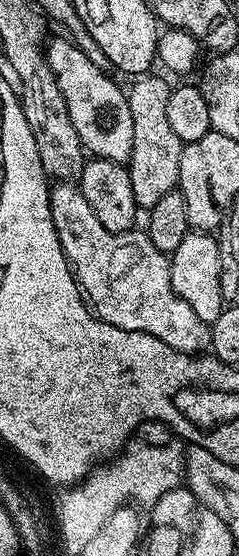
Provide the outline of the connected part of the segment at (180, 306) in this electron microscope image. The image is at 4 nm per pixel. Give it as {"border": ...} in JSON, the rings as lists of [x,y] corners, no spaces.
{"border":[[[58,182],[51,187],[50,213],[62,252],[66,255],[89,307],[99,320],[110,326],[120,326],[120,330],[152,334],[152,338],[160,338],[160,342],[172,346],[172,350],[177,352],[202,354],[210,348],[211,325],[200,322],[192,306],[188,306],[184,298],[174,293],[169,255],[152,246],[152,238],[145,230],[104,230],[104,226],[100,226],[100,218],[92,214],[92,206],[88,206],[82,189],[70,182]]]}

